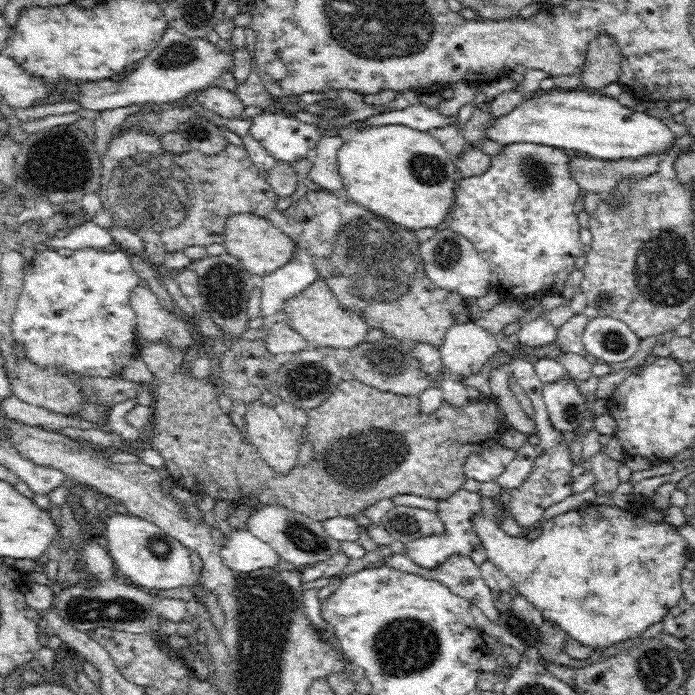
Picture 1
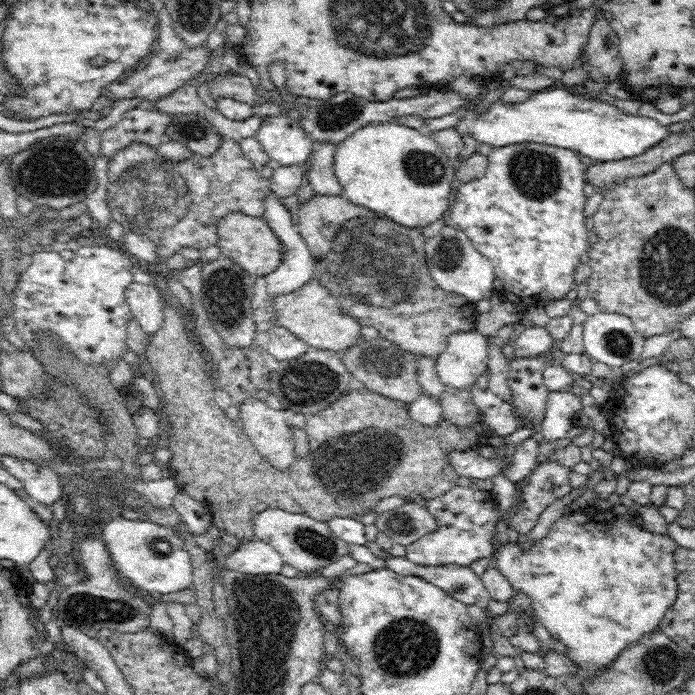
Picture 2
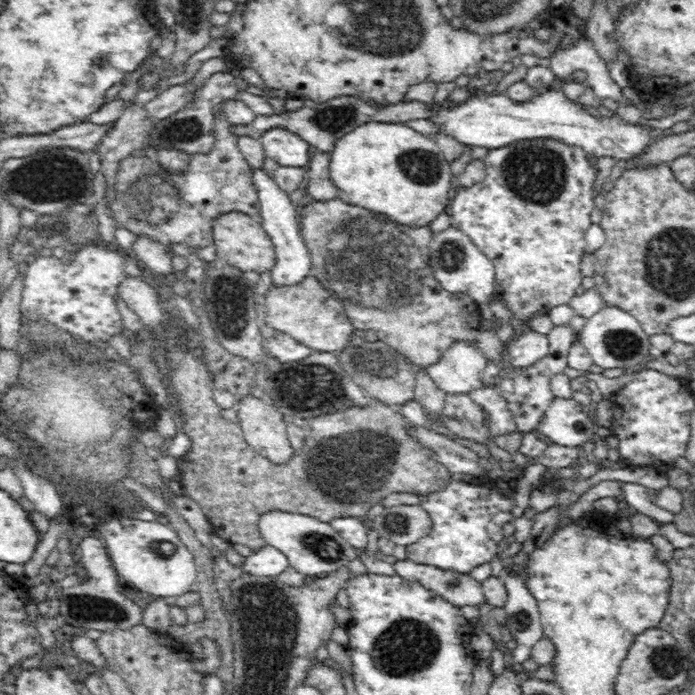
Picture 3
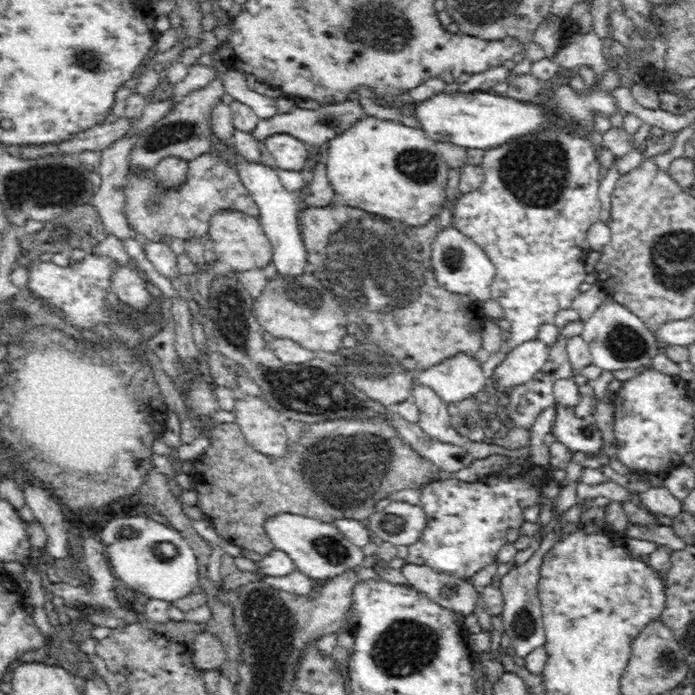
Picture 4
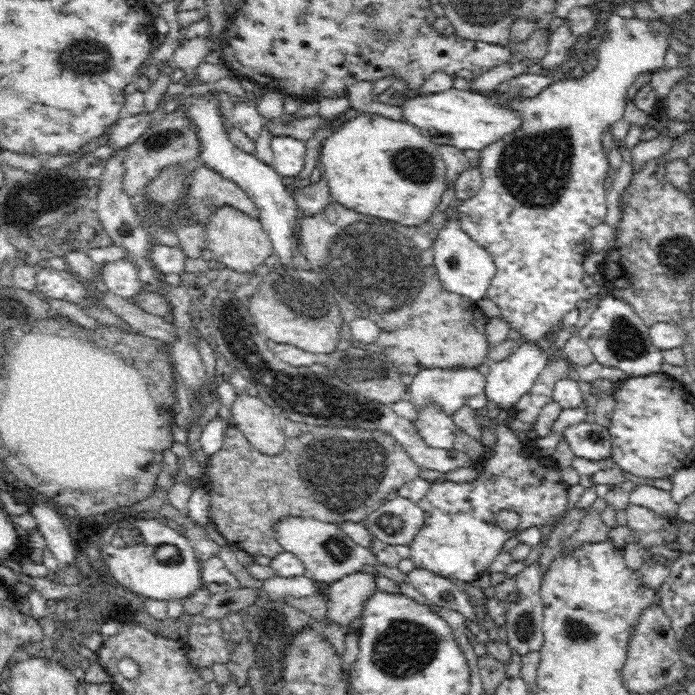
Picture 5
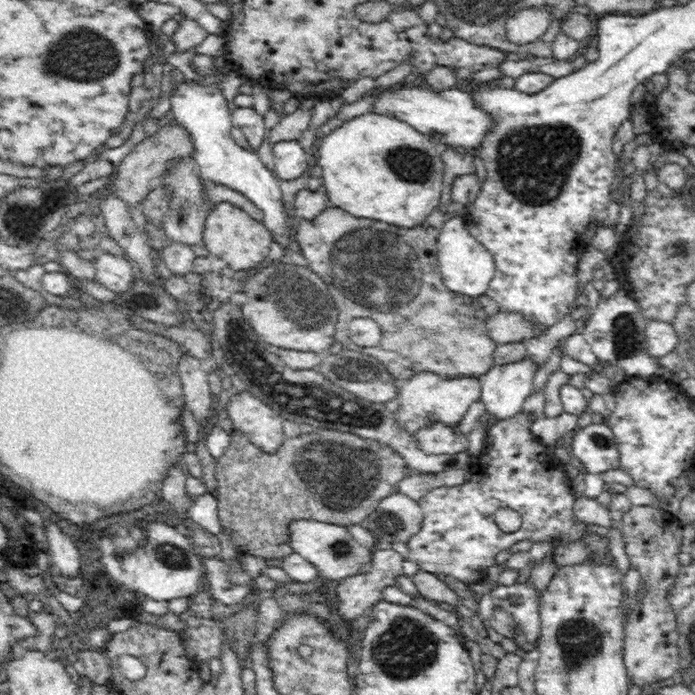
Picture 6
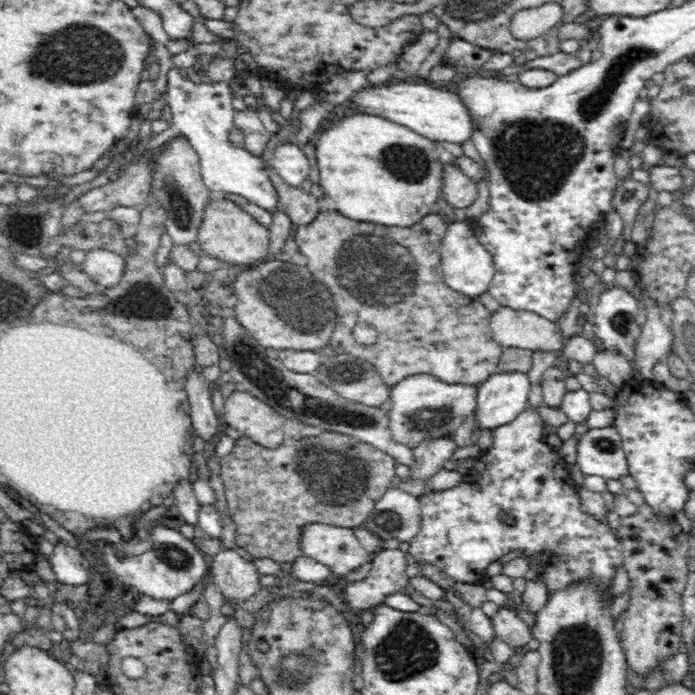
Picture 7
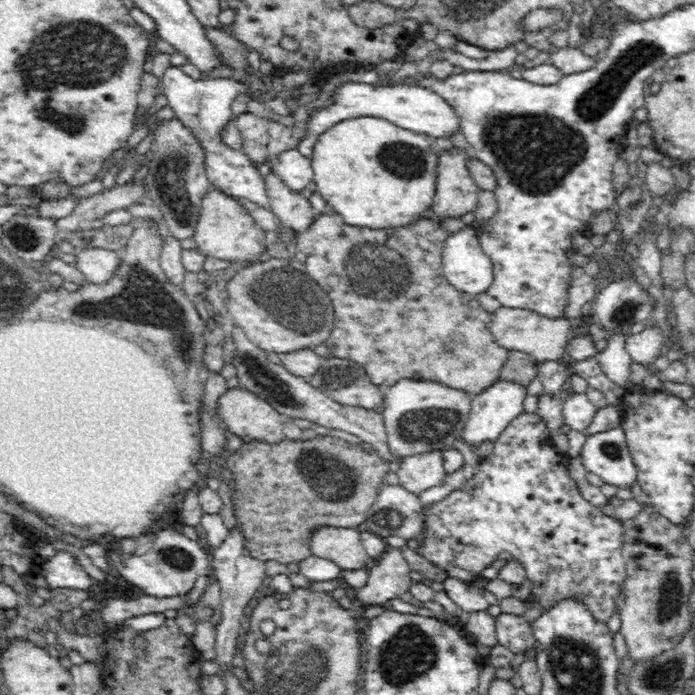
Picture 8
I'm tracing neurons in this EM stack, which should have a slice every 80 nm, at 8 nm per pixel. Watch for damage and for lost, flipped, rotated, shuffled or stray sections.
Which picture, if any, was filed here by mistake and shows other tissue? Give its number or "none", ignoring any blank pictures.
none

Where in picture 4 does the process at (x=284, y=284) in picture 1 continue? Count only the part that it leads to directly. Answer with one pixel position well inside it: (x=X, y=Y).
(x=279, y=217)

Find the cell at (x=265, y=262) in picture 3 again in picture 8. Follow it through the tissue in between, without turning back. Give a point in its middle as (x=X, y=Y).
(x=225, y=232)

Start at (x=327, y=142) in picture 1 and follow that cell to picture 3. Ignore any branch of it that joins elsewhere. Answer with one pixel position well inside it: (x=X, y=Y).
(x=320, y=186)

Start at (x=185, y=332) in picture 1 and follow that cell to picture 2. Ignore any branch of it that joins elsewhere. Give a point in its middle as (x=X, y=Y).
(x=146, y=303)

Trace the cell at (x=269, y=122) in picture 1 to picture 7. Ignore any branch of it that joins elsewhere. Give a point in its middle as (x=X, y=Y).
(x=293, y=164)

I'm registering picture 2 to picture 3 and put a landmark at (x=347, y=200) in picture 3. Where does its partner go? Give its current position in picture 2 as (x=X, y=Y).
(x=347, y=200)

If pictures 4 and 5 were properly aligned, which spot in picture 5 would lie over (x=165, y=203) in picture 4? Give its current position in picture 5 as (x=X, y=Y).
(x=165, y=203)

